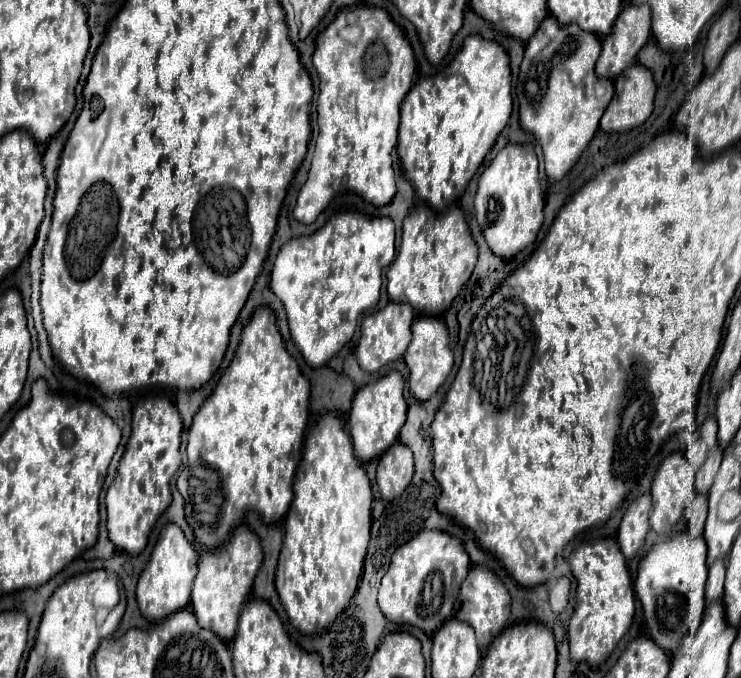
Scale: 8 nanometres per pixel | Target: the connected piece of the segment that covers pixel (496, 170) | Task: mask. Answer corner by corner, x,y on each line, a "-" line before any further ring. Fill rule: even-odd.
506,145
482,173
474,211
484,239
494,255
510,259
536,241
544,221
544,195
538,179
538,159
532,145

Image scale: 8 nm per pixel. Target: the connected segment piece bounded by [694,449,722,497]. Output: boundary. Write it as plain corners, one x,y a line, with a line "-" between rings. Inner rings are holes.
712,449
708,453
706,463
696,471
696,485
694,485
696,493
702,493
702,495
708,497
708,491
710,491
710,487
714,483
714,477
716,477
716,471
718,471
720,463
722,463
722,451

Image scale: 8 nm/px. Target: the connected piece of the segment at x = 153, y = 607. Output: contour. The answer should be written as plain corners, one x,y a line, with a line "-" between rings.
174,523
166,525
166,529
160,533
160,539
152,551
152,557
142,571
136,587
136,599
140,605
140,613
156,623
166,619
168,615
184,609
190,603
190,591
192,583
198,571
198,553
194,551
192,543
184,537
182,529

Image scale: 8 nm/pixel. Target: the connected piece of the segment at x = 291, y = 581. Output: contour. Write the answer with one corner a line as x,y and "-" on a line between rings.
336,417
316,421
306,435
304,455
294,477
294,499
284,521
284,545
278,559
276,589
290,623
304,635
324,633
350,603
358,589
358,581
364,567
364,557
370,541
370,503
372,487
366,471
354,457
350,435

